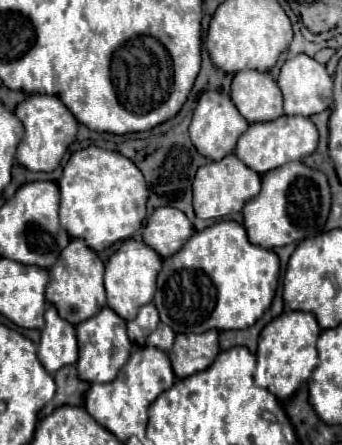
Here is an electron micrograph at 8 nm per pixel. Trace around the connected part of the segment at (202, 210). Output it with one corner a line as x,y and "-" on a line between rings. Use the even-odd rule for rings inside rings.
234,153
220,161
210,161
196,171
194,183
194,211
200,219
218,219
226,217
232,211
240,211
248,199
252,199
260,191
260,175
244,165

